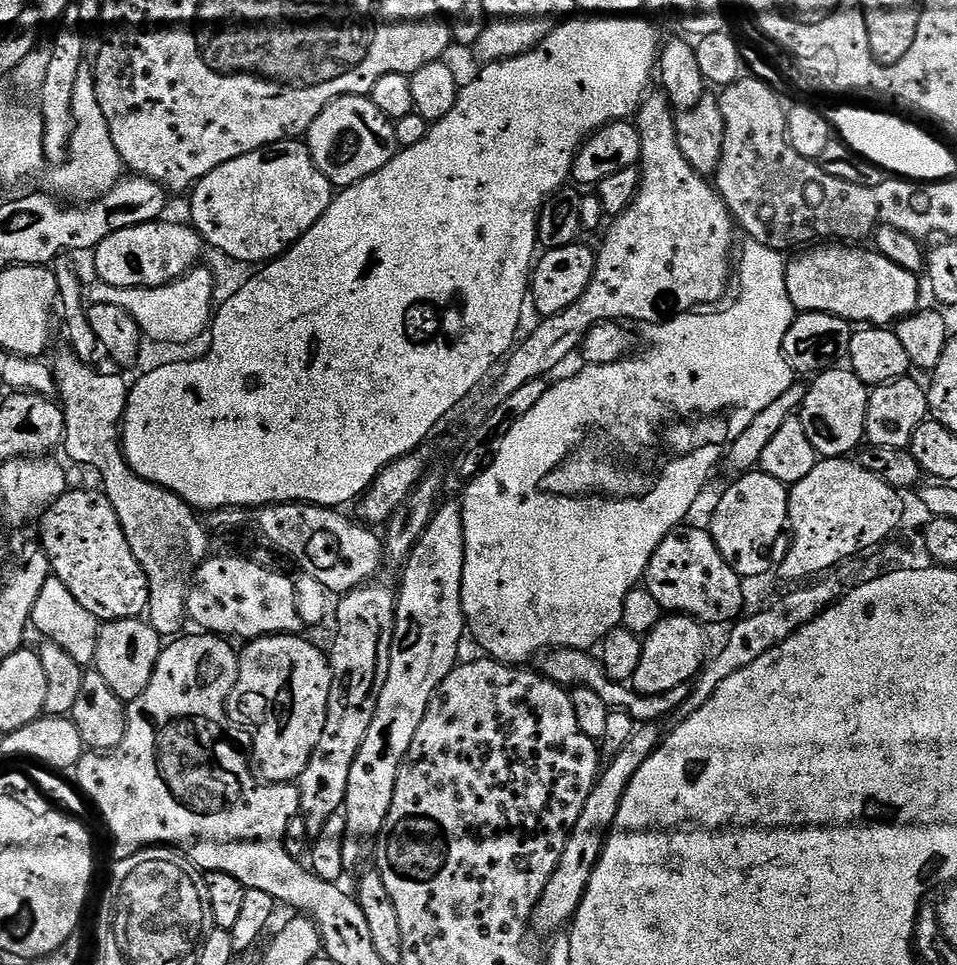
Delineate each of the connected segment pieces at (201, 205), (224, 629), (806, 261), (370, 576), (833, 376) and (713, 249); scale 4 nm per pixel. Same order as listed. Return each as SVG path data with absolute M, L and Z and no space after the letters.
M299 139L283 140L250 154L242 154L242 158L234 158L210 170L210 174L196 181L190 192L190 224L209 249L217 248L222 255L229 256L240 264L263 266L283 256L297 240L303 238L306 230L310 230L310 226L314 226L314 222L318 222L318 218L326 214L332 204L333 195L334 186L326 178L326 174L318 170L307 143Z
M209 555L193 572L188 585L186 616L205 633L221 638L241 636L244 642L257 636L296 634L302 628L296 610L296 580L240 556Z
M822 244L799 251L787 261L785 265L786 290L797 311L826 312L854 324L888 326L913 315L919 309L919 277L915 273L902 270L900 266L895 266L888 258L875 250L858 248L861 247Z
M266 504L262 508L255 509L251 513L252 524L256 527L256 532L269 544L272 548L277 548L284 556L289 556L294 563L297 564L299 571L303 575L309 576L310 578L316 578L318 582L322 582L323 586L326 586L334 593L343 594L345 592L353 592L355 588L363 588L365 584L375 581L377 579L376 571L383 566L384 560L386 561L386 553L384 551L384 546L379 535L375 536L373 529L371 527L365 526L363 523L357 522L355 524L352 520L347 520L343 516L343 511L337 510L335 508L319 508L316 504Z
M844 366L830 368L811 381L798 415L802 426L806 426L806 438L810 438L817 454L824 458L844 458L861 447L869 395L869 385Z
M656 90L645 96L634 124L641 134L641 156L638 165L640 189L632 205L607 225L608 233L596 252L594 278L590 286L586 286L586 294L582 294L574 306L562 310L562 314L543 317L539 321L540 325L525 340L523 337L503 361L504 373L492 388L493 401L510 398L510 394L526 386L526 382L547 377L547 372L554 371L575 348L577 351L583 345L586 334L595 324L637 320L643 326L651 326L705 306L719 305L719 300L727 294L728 279L734 276L732 214L715 187L696 172L694 166L686 162L686 158L682 158L676 137L676 116L663 91Z

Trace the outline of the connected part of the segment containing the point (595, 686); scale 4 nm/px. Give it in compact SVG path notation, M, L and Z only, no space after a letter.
M582 648L551 649L547 654L539 657L538 663L540 663L538 665L540 675L547 678L550 682L559 684L565 690L571 690L577 686L594 690L594 694L598 694L598 698L602 698L602 702L607 708L630 714L630 718L635 720L637 725L663 721L663 716L668 716L671 712L675 713L682 706L682 702L686 702L690 691L689 685L683 684L666 694L642 696L627 683L611 682L601 661L595 655L592 657L592 654L589 654Z

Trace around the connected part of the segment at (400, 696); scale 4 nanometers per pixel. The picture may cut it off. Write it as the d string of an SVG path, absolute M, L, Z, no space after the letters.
M444 502L437 507L402 568L404 581L398 587L396 621L392 623L392 639L374 718L370 718L366 738L358 746L358 758L350 766L350 782L346 782L342 811L348 835L342 846L342 862L348 870L359 869L365 863L364 844L360 840L372 842L379 836L386 814L390 814L398 770L410 750L410 742L414 742L414 733L426 716L432 695L458 663L456 647L460 644L460 635L466 632L462 606L464 527L459 503Z

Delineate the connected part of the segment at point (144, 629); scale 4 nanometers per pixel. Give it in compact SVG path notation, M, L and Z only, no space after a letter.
M143 619L105 623L96 635L95 675L104 681L115 696L119 696L125 702L130 701L148 685L161 647L162 637L153 632L151 624Z

